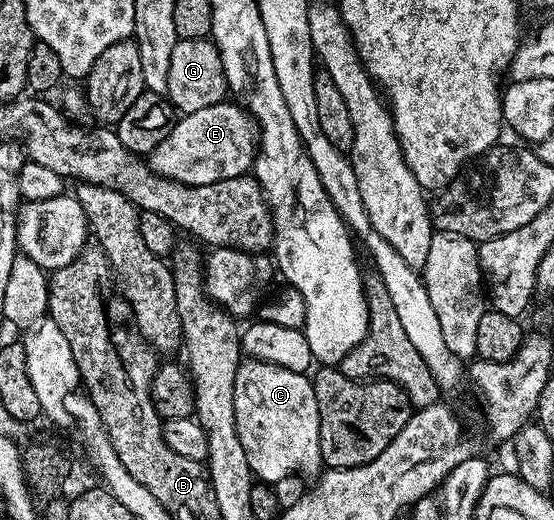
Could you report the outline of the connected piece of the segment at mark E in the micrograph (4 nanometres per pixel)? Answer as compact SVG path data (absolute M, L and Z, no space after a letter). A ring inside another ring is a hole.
M222 102L203 106L203 110L184 113L170 127L167 138L163 138L163 142L159 142L159 146L155 146L155 150L148 153L147 163L157 175L166 176L168 180L191 186L207 186L211 182L246 175L252 169L253 162L257 158L258 147L259 136L255 131L253 117L236 102Z

